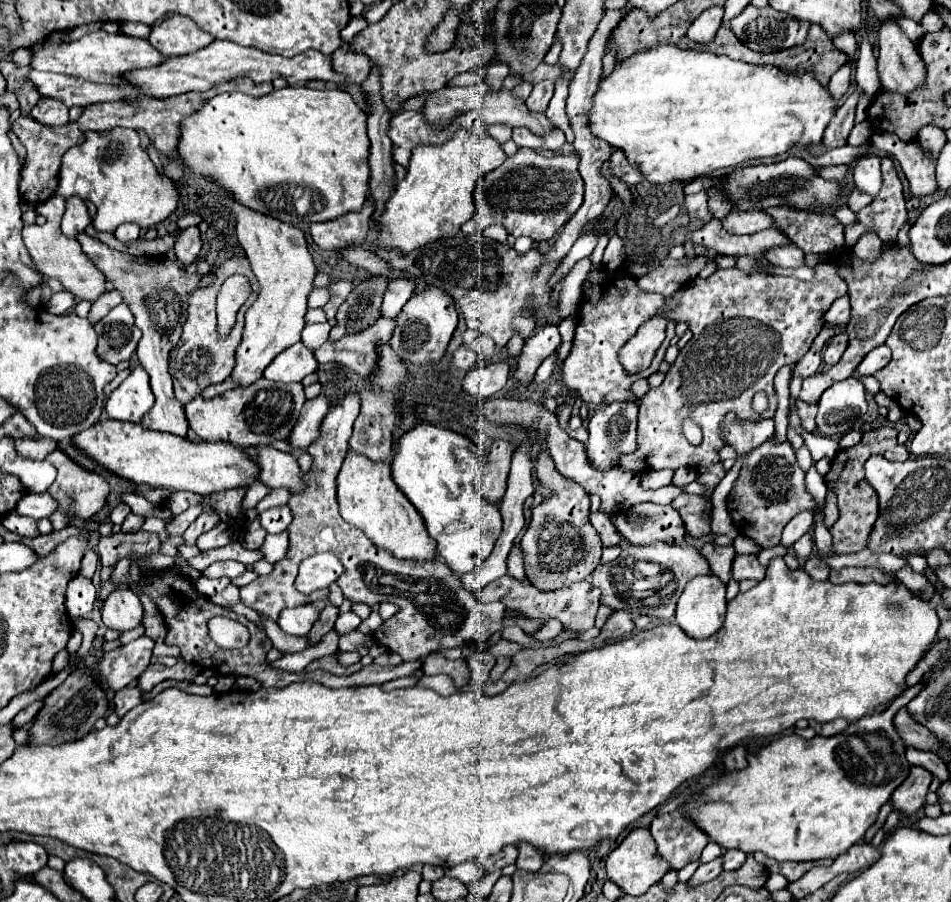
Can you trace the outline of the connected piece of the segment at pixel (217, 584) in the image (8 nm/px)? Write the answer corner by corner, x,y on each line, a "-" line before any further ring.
200,577
200,579
196,579
194,583
196,583
196,589
200,589
202,593
206,593
206,595
210,597
210,595
216,595
216,593
224,591
224,589
226,589
226,585
230,583
230,579
228,579
228,577
220,577
220,579

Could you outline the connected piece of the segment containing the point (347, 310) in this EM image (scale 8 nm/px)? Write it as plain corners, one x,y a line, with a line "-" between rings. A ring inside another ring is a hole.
370,277
362,281
336,313
336,325
332,327
328,341
338,341
350,333
362,333
380,319
382,295
388,287
386,277

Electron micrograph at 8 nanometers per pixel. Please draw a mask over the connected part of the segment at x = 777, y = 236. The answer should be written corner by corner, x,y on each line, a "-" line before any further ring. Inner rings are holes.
712,219
700,229
694,229
690,239
694,245
702,245
702,247
714,249
716,253
734,255
734,257
738,255
762,257
766,249
790,243
790,239
776,227
770,227
766,231
752,233
752,235
732,235
732,233
726,233
726,229
722,229
722,223
718,219

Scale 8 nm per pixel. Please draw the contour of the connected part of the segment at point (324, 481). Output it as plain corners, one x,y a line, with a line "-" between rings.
348,393
330,409
322,421
320,437
308,447
308,453
314,457
314,465
306,473
308,487
300,495
292,495
288,501
294,515
288,527
288,553
282,561
274,563
272,573
260,575
246,587
240,587
240,601
274,621
286,607
322,601
322,593
314,593
312,597
298,593
294,589
294,581
298,575
298,566
306,557
320,551
330,551
336,553
346,569
346,573
338,577
338,587
342,589
344,597
362,601
366,605
390,601
400,607
394,617
376,629
374,639
388,651
398,653
404,661
426,657
436,649
450,649
470,641
488,641
496,631
502,629
500,621
506,607
500,601
480,603
474,599
474,591
468,591
462,585
460,577
450,571
440,559
418,563
390,557
388,551
374,547
360,529
342,519
336,499
336,475
340,473
340,467
348,453
348,441
358,413
360,397
356,393

